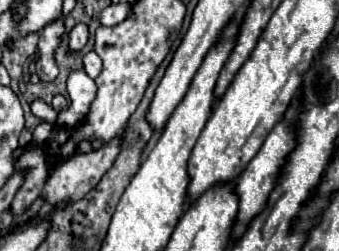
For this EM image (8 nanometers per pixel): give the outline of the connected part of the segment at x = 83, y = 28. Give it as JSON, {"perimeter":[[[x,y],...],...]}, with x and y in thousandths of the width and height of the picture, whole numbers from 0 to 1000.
{"perimeter":[[[233,88],[204,135],[204,167],[198,167],[204,207],[233,207],[257,175],[257,159],[263,159],[263,112],[257,112],[257,96]]]}

